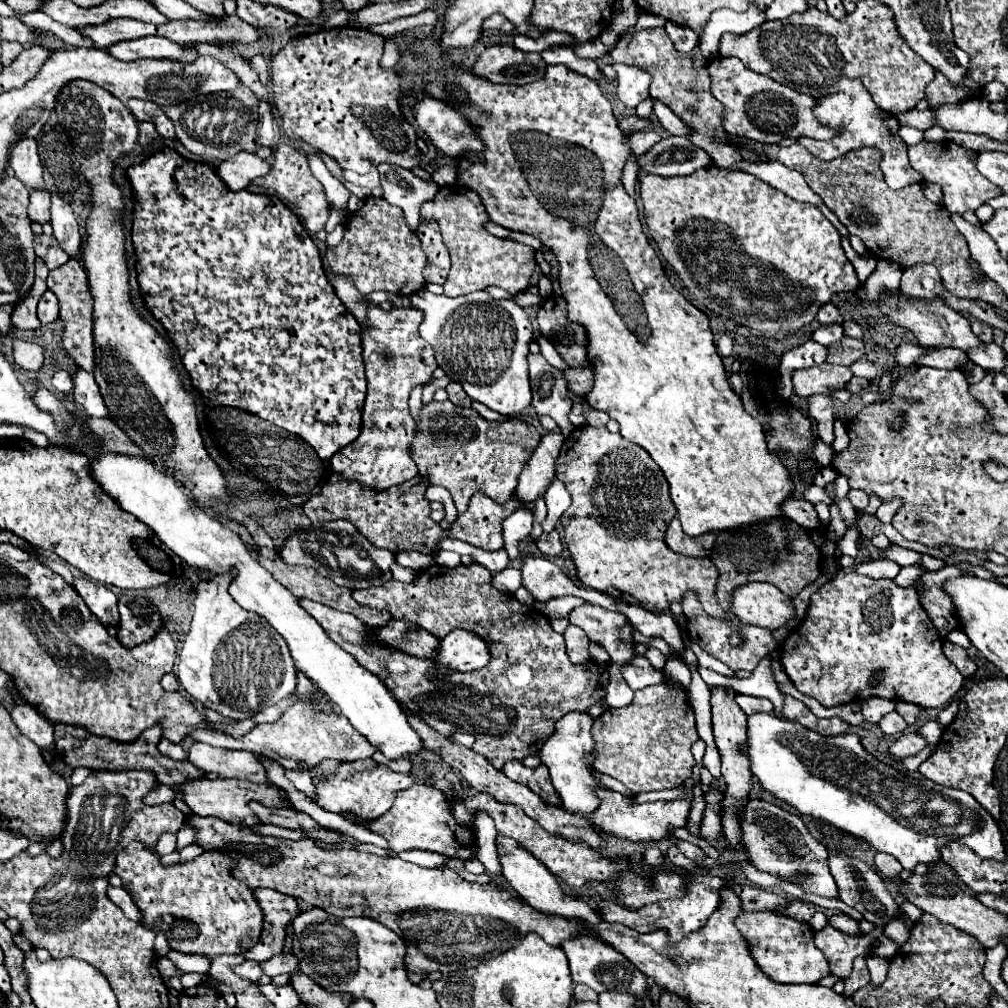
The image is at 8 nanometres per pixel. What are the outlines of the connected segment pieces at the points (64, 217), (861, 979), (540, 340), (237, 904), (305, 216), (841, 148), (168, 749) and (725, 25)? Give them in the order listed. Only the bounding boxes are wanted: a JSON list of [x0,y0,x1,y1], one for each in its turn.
[[52,195,82,261],[844,953,870,997],[537,334,569,371],[114,845,262,957],[254,143,328,233],[798,85,920,189],[158,737,188,761],[700,3,766,59]]

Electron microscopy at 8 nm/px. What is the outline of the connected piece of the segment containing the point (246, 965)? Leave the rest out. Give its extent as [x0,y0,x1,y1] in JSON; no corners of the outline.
[232,961,262,983]

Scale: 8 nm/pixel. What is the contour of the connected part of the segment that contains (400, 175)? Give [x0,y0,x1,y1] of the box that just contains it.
[378,165,440,227]

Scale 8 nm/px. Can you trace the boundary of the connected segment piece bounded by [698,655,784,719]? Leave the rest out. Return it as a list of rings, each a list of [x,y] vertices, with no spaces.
[[[768,655],[764,657],[756,671],[748,677],[748,679],[740,679],[735,677],[724,677],[712,669],[704,669],[700,667],[700,675],[702,679],[710,685],[710,687],[728,687],[736,691],[738,694],[754,695],[754,697],[766,697],[774,703],[774,713],[776,717],[784,719],[784,715],[780,713],[782,711],[782,693],[778,691],[778,685],[776,685],[776,679],[774,679],[774,671],[772,671],[772,663],[774,659]]]

